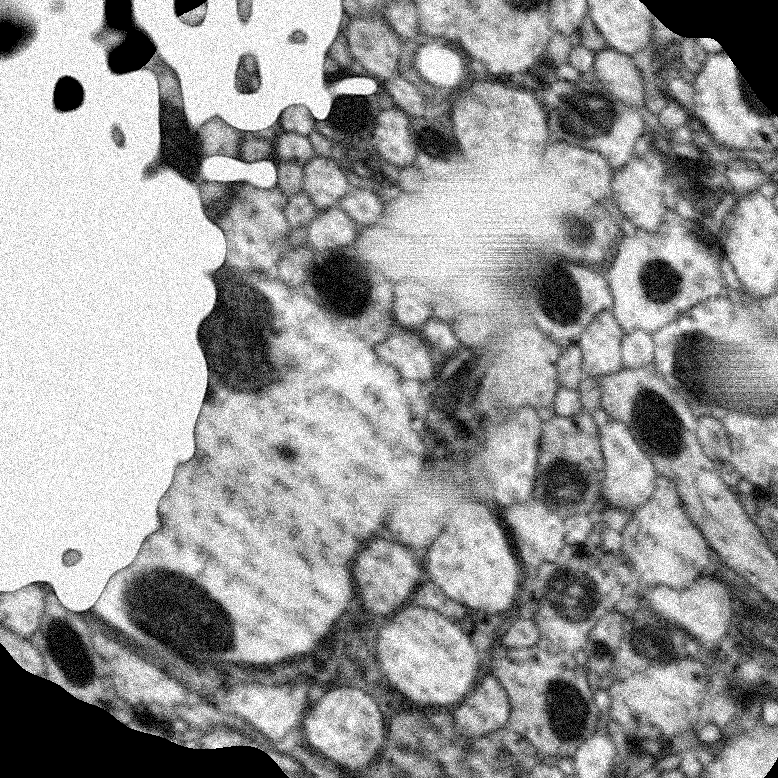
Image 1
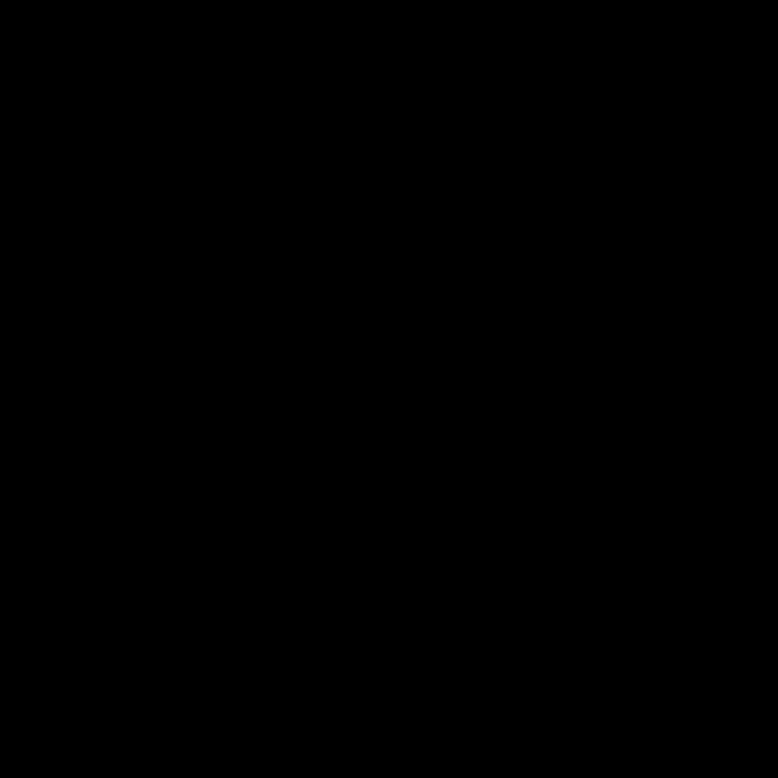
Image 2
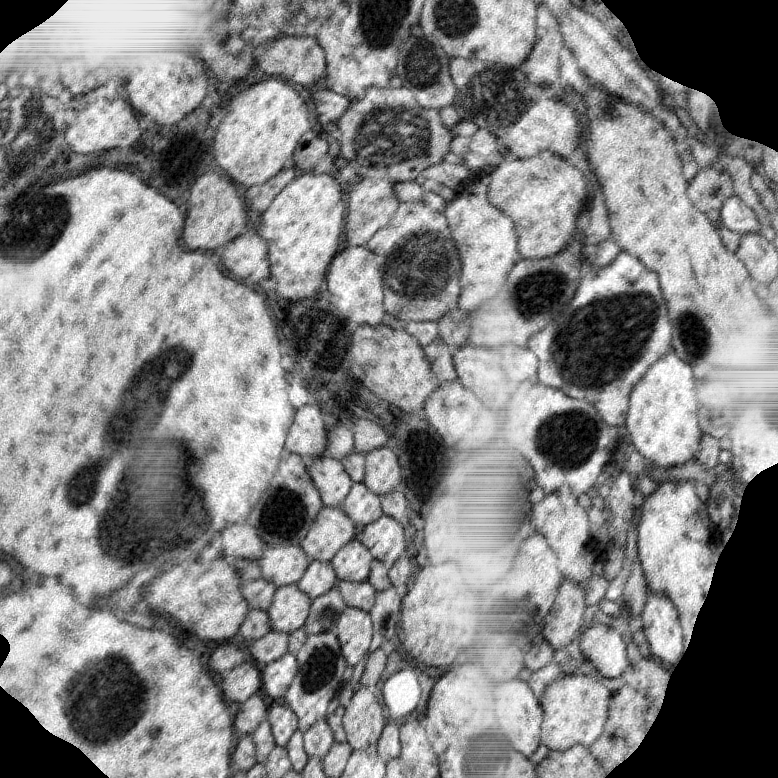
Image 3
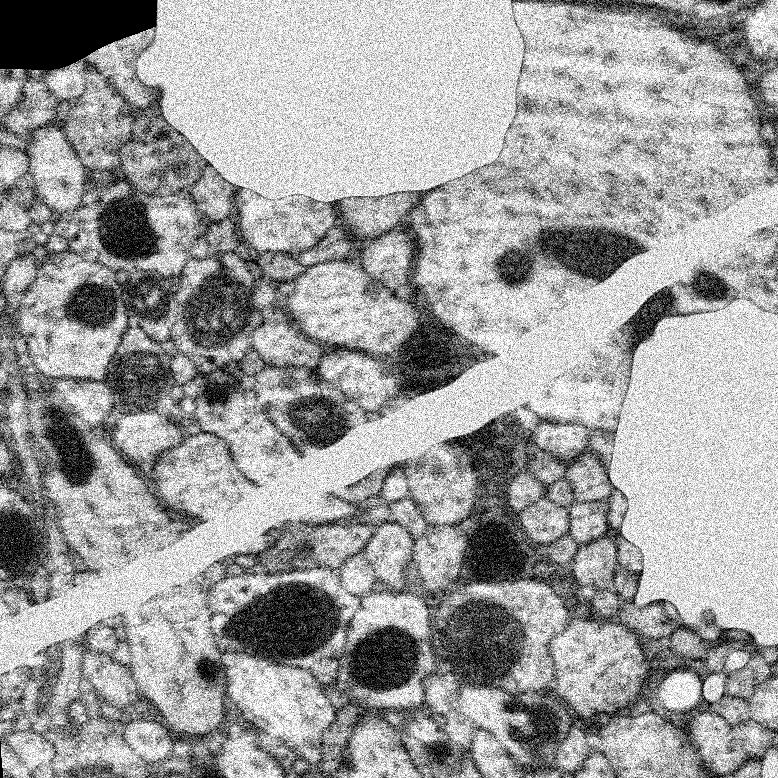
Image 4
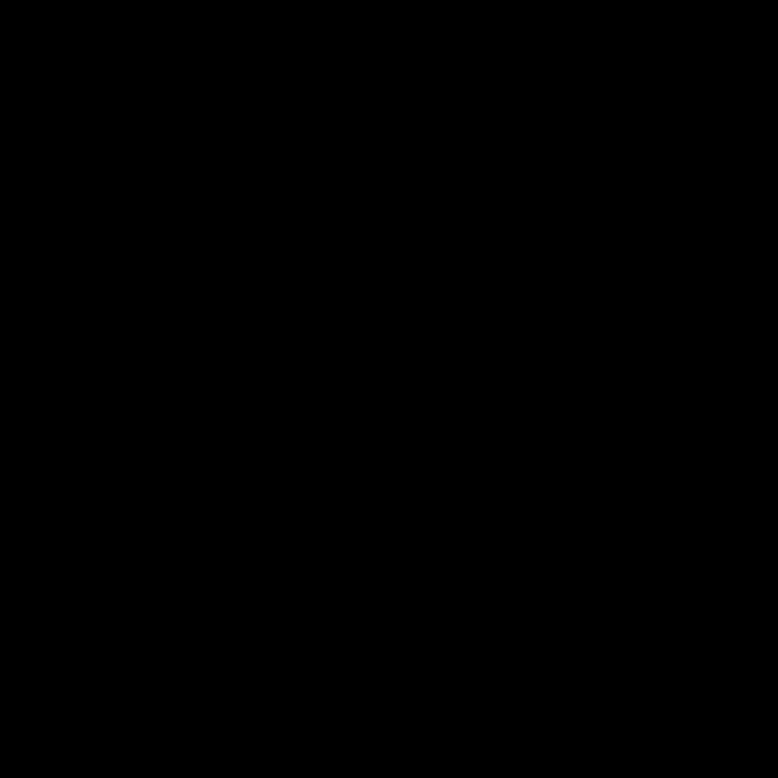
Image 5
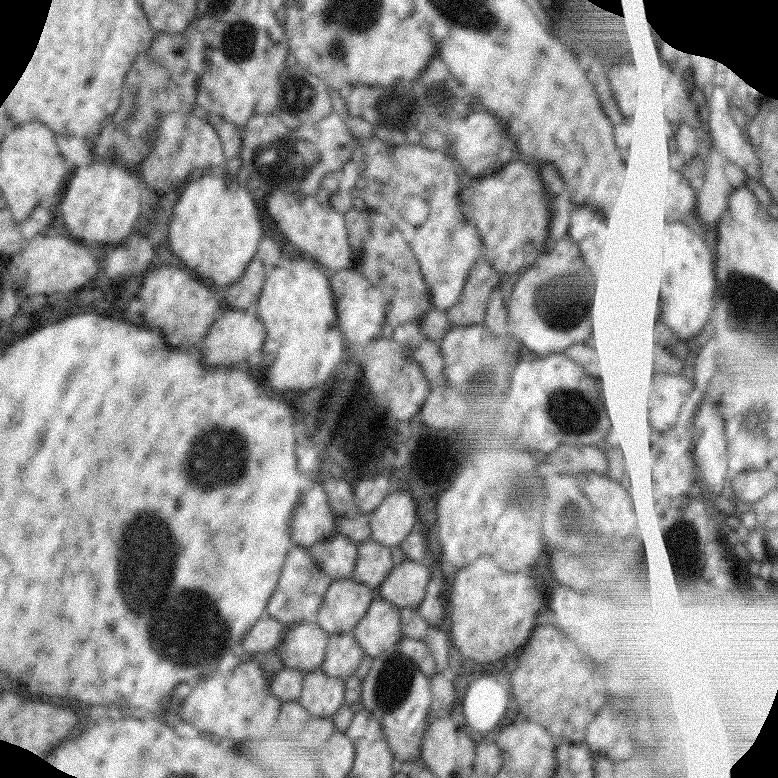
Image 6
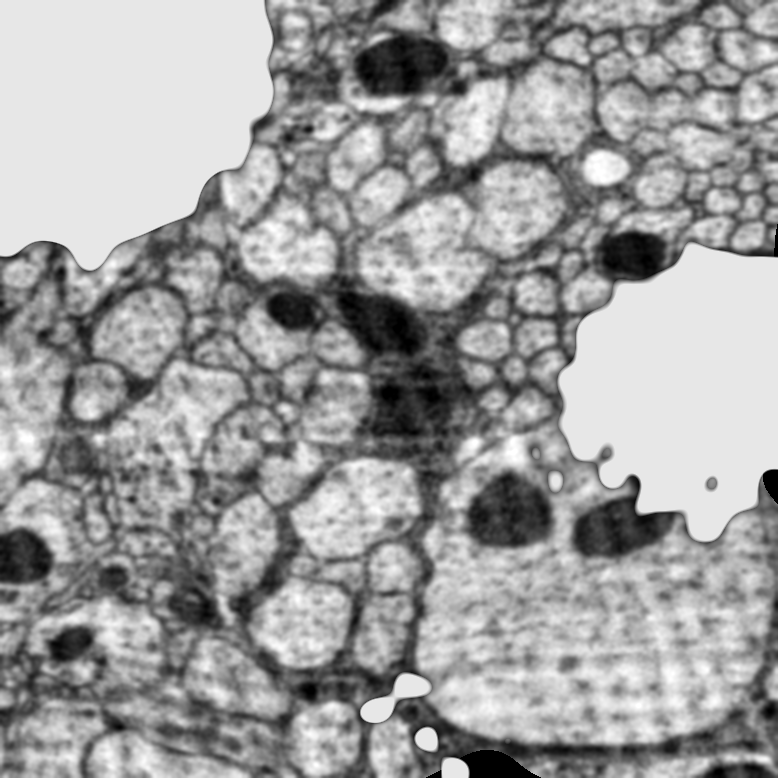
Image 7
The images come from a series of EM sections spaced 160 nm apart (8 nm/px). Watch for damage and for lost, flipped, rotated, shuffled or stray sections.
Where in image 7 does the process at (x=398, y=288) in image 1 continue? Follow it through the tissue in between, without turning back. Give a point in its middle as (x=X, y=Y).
(x=550, y=370)

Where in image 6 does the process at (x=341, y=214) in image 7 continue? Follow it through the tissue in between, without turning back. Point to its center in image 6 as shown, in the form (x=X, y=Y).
(x=570, y=458)

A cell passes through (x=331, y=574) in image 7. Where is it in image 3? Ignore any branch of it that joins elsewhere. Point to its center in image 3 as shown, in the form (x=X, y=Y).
(x=260, y=197)

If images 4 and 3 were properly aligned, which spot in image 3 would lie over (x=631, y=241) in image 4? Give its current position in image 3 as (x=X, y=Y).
(x=95, y=439)

